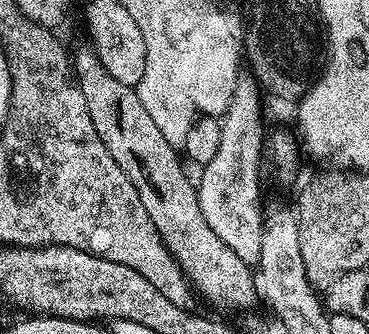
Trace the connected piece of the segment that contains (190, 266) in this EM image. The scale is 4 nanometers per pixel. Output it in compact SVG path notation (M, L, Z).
M104 68L98 69L95 77L97 82L89 74L79 80L83 100L87 100L87 112L91 112L91 124L95 124L95 132L99 132L99 140L107 144L107 152L111 152L115 164L119 164L119 168L127 172L127 180L135 184L135 192L139 192L139 200L143 200L143 208L147 208L147 216L151 216L161 243L169 249L192 289L221 310L249 310L258 305L257 283L250 263L239 260L239 256L211 232L207 220L203 220L197 187L181 167L183 158L178 147L167 144L132 85L120 82Z

